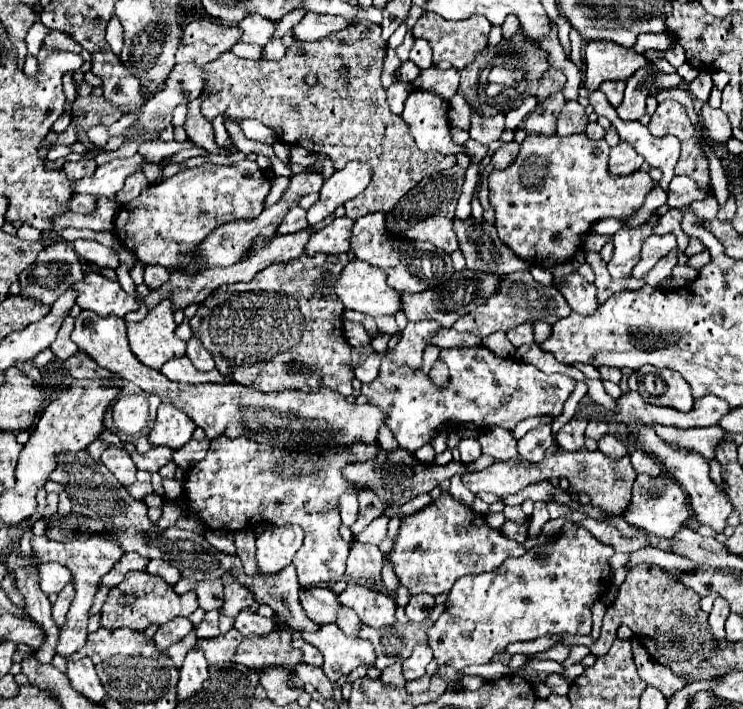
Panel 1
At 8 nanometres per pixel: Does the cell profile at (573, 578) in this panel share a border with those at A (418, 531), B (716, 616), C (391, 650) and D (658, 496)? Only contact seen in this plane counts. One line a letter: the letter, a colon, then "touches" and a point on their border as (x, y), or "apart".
A: touches (476, 574)
B: apart
C: touches (427, 632)
D: apart

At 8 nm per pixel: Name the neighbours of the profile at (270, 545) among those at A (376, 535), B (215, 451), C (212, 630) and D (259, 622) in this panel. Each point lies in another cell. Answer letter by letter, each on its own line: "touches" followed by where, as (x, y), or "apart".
A: apart
B: touches (302, 535)
C: apart
D: apart

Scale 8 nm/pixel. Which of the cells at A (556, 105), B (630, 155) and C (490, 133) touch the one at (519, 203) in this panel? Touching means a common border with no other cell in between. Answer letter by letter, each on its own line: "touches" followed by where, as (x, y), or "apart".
A: touches (542, 135)
B: touches (611, 173)
C: apart

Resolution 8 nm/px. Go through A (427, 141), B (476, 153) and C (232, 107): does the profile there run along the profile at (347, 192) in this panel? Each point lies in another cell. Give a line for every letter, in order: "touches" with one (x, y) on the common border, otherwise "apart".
A: apart
B: apart
C: touches (369, 181)

